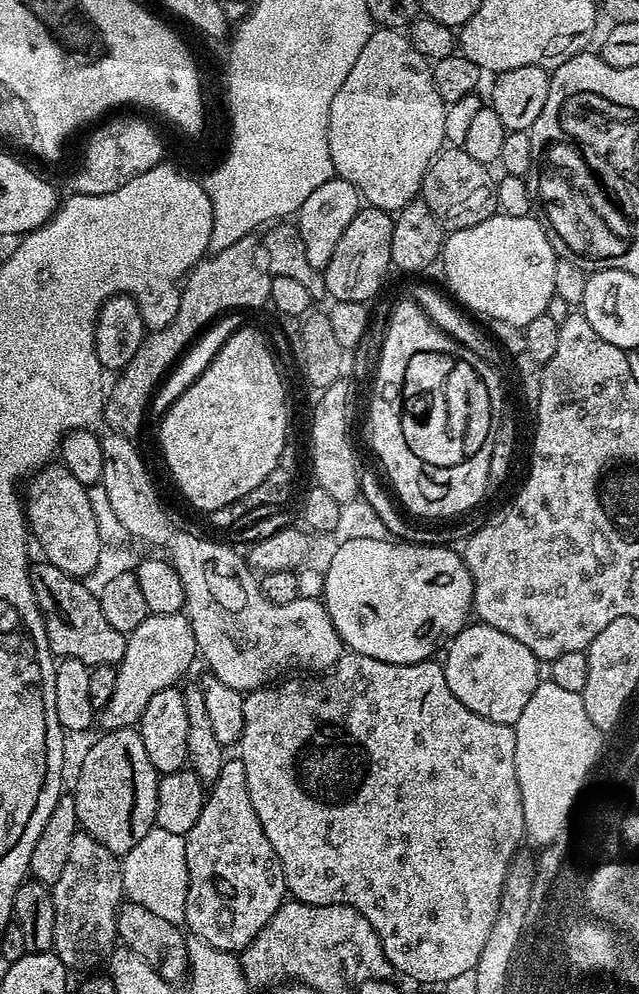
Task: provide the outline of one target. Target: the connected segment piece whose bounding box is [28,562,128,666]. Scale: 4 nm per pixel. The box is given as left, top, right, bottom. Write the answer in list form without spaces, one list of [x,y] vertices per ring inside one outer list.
[[[47,562],[39,563],[33,563],[29,567],[28,577],[30,578],[30,586],[34,590],[34,598],[40,607],[40,613],[44,616],[44,629],[48,639],[48,649],[52,651],[53,657],[78,658],[78,662],[89,666],[97,664],[119,665],[122,654],[126,654],[128,638],[125,633],[114,630],[114,626],[110,626],[110,622],[106,622],[106,614],[102,614],[99,595],[93,589],[91,592],[84,585],[87,583],[83,579],[58,570],[58,566],[53,564]]]

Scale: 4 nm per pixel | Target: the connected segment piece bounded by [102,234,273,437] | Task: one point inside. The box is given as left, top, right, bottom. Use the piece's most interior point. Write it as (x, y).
(236, 278)

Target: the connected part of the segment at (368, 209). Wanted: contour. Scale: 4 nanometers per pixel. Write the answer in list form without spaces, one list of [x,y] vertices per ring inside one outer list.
[[[371,206],[361,207],[354,218],[350,218],[350,226],[346,226],[342,238],[338,238],[330,262],[322,269],[325,293],[332,296],[333,301],[368,304],[379,294],[388,271],[394,268],[390,254],[393,219],[393,213]]]

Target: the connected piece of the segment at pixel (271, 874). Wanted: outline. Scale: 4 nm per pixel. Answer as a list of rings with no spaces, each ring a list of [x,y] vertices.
[[[225,759],[222,771],[218,773],[218,778],[207,789],[202,814],[198,814],[198,822],[194,822],[194,826],[184,837],[184,845],[186,846],[186,870],[188,871],[186,914],[184,915],[187,931],[193,936],[204,939],[210,946],[217,947],[218,950],[235,954],[243,952],[244,947],[260,933],[262,926],[266,926],[266,922],[270,922],[270,918],[274,918],[276,911],[285,904],[288,884],[284,881],[284,871],[280,865],[278,854],[274,854],[274,846],[270,846],[270,838],[266,838],[266,830],[262,830],[262,822],[258,822],[258,814],[254,814],[254,805],[250,802],[250,790],[246,787],[246,766],[242,766],[240,759]]]

